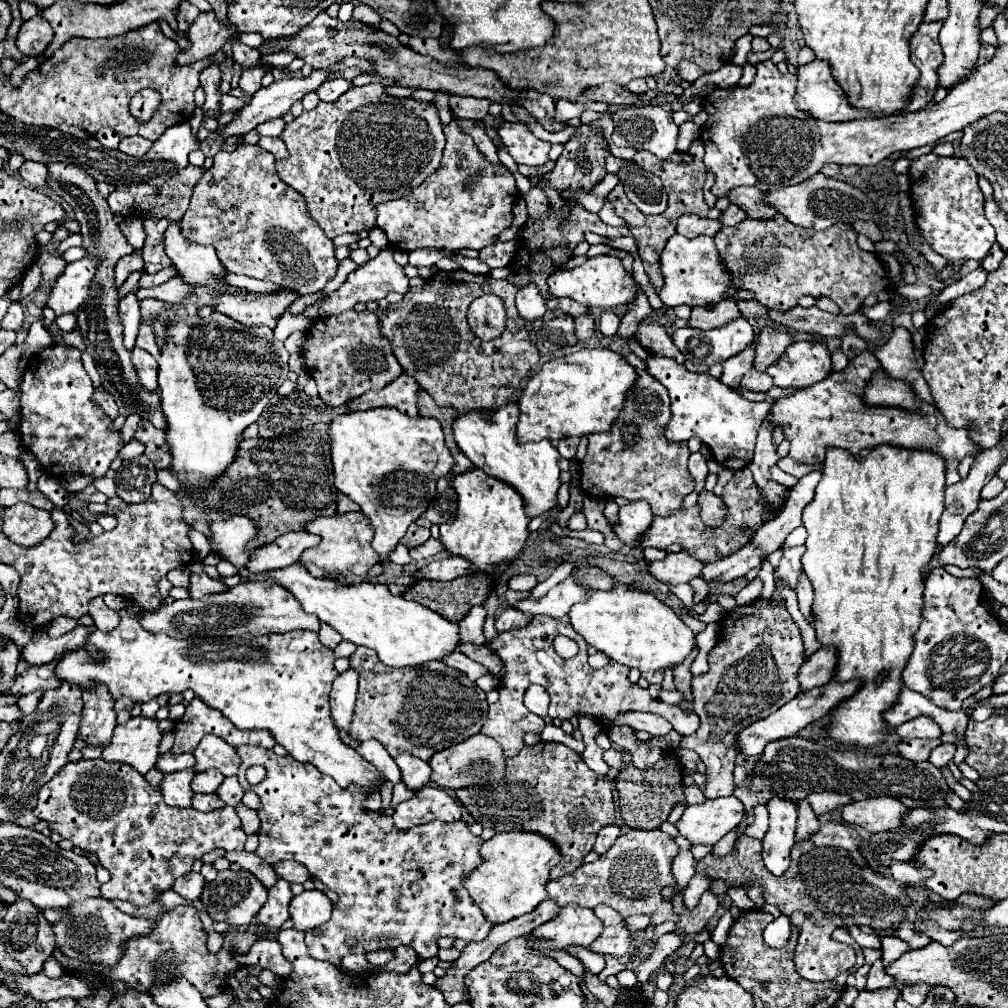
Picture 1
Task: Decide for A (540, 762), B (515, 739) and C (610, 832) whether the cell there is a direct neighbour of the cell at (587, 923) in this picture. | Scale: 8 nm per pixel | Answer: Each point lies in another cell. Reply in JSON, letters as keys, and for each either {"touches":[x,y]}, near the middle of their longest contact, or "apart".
{"A":"apart","B":"apart","C":"apart"}

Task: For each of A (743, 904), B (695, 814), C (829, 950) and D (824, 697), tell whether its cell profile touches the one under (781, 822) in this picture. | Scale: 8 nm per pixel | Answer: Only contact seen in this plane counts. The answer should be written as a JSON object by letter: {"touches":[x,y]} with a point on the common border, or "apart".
{"A":"apart","B":"apart","C":{"touches":[766,867]},"D":"apart"}

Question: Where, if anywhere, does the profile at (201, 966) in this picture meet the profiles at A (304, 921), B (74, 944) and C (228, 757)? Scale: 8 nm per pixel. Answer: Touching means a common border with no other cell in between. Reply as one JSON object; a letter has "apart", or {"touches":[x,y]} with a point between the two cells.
{"A":"apart","B":{"touches":[105,963]},"C":"apart"}

